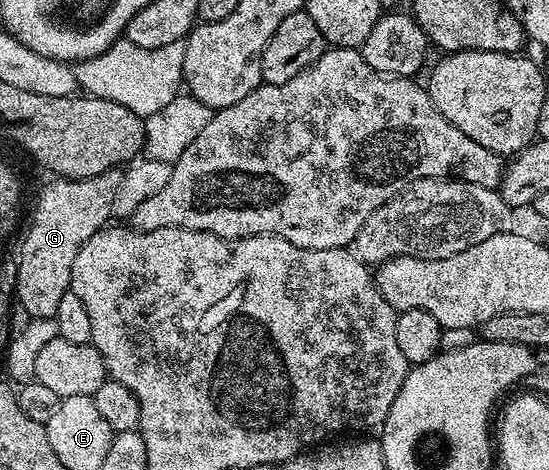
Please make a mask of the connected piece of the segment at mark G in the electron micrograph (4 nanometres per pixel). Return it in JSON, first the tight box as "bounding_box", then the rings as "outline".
{"bounding_box":[17,168,122,311],"outline":[[[111,168],[88,180],[52,179],[52,184],[39,196],[31,212],[31,225],[23,236],[17,263],[17,288],[21,293],[35,292],[47,309],[54,311],[60,295],[69,290],[69,277],[73,274],[73,258],[77,250],[93,238],[113,216],[113,198],[121,186],[122,171]]]}

